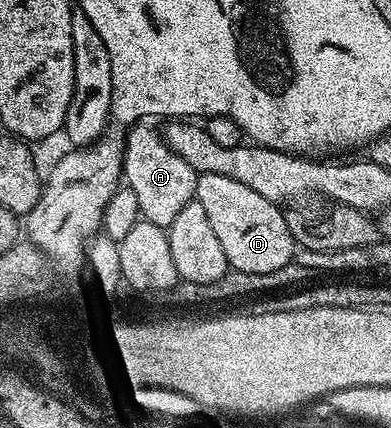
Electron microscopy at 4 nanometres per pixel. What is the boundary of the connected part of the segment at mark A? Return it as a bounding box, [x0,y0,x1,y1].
[122,125,199,229]

